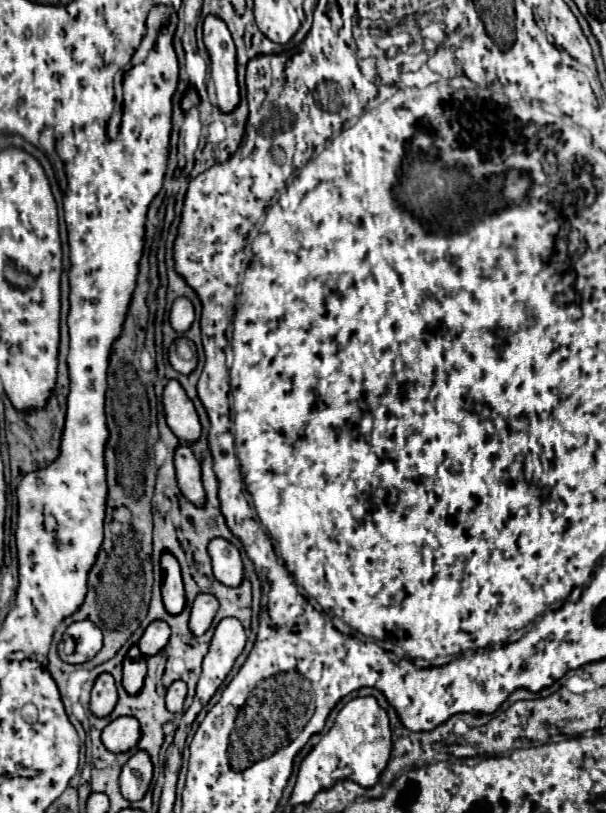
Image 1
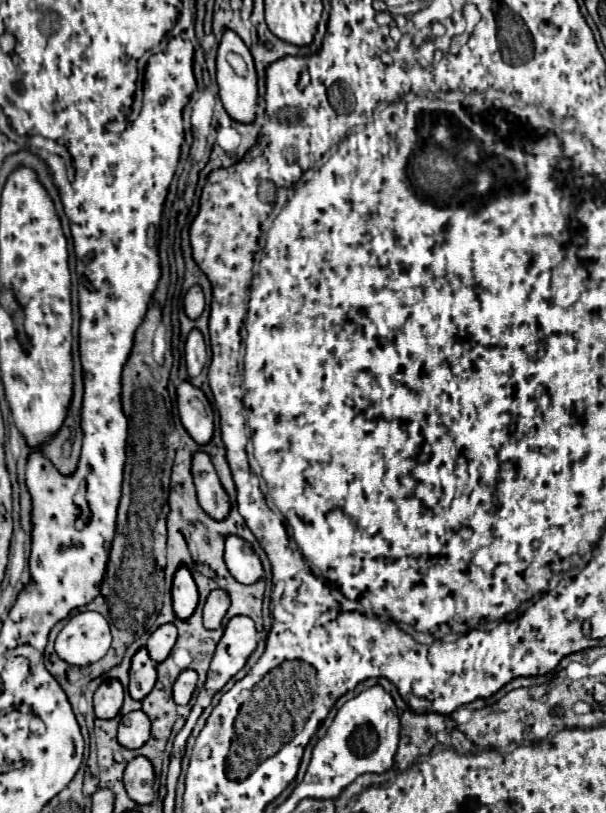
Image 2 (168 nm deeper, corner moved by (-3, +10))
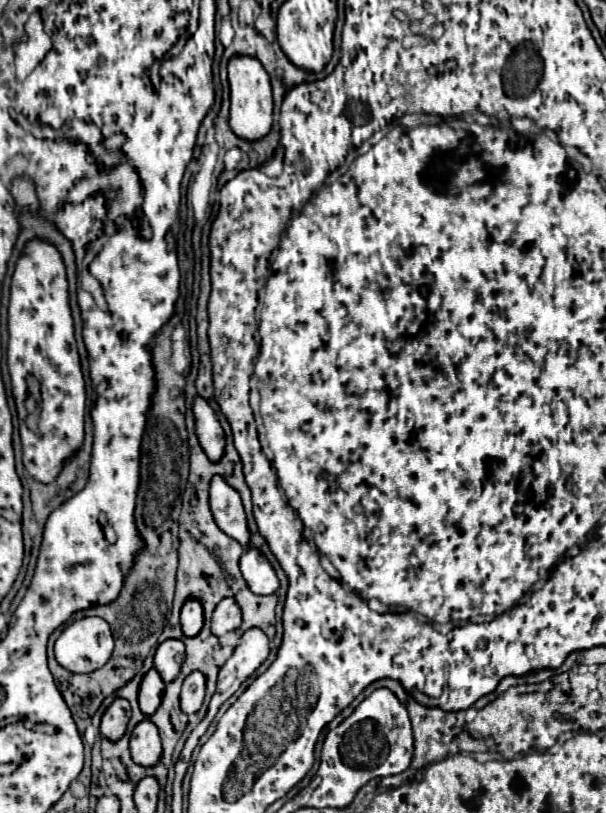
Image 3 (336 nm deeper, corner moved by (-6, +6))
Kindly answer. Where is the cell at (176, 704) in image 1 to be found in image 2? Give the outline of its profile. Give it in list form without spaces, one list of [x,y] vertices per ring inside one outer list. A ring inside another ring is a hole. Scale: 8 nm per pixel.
[[[193,669],[183,671],[183,673],[177,677],[175,685],[173,685],[175,703],[177,703],[177,705],[187,705],[189,699],[191,699],[191,695],[193,695],[193,691],[195,691],[195,685],[197,685],[197,673],[195,673]]]

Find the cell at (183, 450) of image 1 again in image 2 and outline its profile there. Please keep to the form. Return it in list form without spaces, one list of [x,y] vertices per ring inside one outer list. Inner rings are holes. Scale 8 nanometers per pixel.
[[[201,451],[195,453],[193,477],[195,477],[199,505],[207,511],[207,515],[213,517],[215,521],[227,519],[227,515],[231,511],[231,501],[229,501],[229,495],[223,489],[207,453],[201,453]]]

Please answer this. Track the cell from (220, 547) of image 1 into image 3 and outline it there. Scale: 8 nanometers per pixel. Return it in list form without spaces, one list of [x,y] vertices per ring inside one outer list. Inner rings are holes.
[[[248,547],[240,557],[240,571],[252,593],[268,595],[278,589],[278,577],[268,559],[254,547]]]

